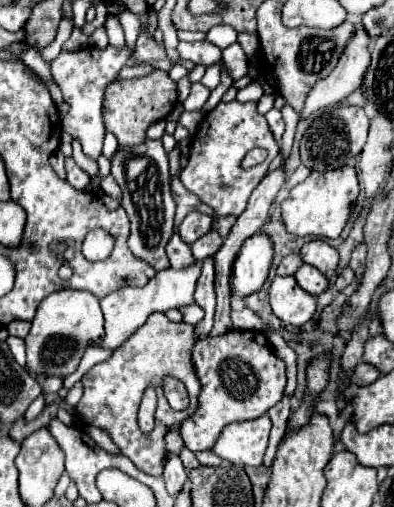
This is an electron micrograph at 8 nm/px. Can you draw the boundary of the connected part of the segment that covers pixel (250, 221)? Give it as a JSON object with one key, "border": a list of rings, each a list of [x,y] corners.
{"border":[[[284,164],[264,176],[264,180],[262,180],[262,182],[256,186],[256,190],[252,192],[246,210],[238,216],[236,224],[232,226],[230,234],[226,236],[222,248],[214,254],[214,268],[216,268],[216,316],[214,316],[214,328],[212,328],[210,336],[218,336],[218,334],[224,334],[224,332],[230,332],[230,330],[232,330],[232,320],[230,320],[230,276],[232,276],[234,258],[238,256],[238,250],[242,248],[242,244],[244,244],[250,236],[254,236],[256,232],[260,232],[260,228],[266,224],[266,218],[268,218],[268,214],[270,214],[270,206],[274,204],[274,198],[276,198],[276,194],[280,192],[284,180],[286,180]]]}

